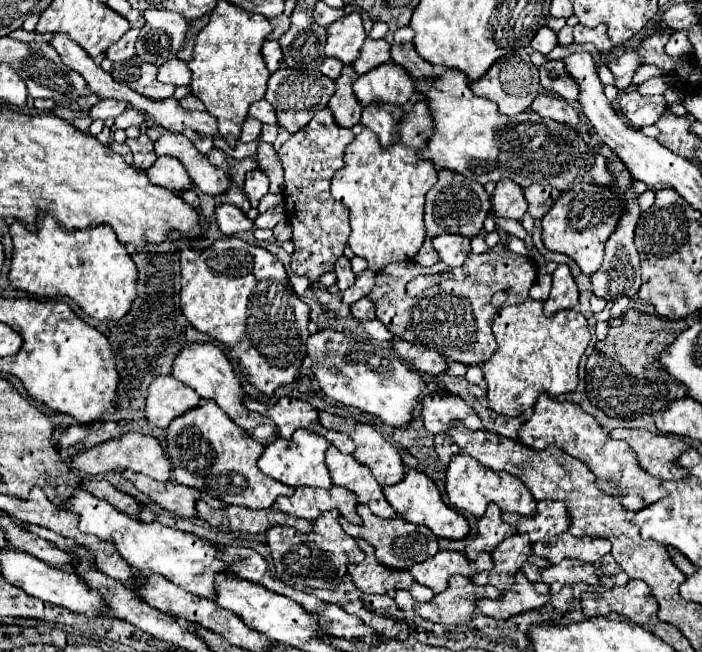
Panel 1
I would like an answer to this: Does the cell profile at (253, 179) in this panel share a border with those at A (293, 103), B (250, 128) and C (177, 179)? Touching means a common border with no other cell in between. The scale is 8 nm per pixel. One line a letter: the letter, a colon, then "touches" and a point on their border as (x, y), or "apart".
A: apart
B: apart
C: apart

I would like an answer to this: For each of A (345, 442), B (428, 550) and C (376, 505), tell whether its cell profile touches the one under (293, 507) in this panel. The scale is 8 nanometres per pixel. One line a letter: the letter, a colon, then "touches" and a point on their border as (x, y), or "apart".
A: apart
B: touches (357, 515)
C: touches (348, 490)

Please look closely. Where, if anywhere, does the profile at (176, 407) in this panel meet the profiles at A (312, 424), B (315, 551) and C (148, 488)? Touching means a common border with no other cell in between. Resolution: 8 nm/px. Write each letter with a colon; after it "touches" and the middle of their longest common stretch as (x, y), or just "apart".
A: apart
B: apart
C: apart

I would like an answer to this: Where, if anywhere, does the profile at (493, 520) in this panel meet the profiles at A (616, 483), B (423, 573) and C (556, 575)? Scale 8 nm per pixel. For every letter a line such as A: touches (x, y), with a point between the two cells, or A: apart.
A: apart
B: touches (477, 556)
C: apart

